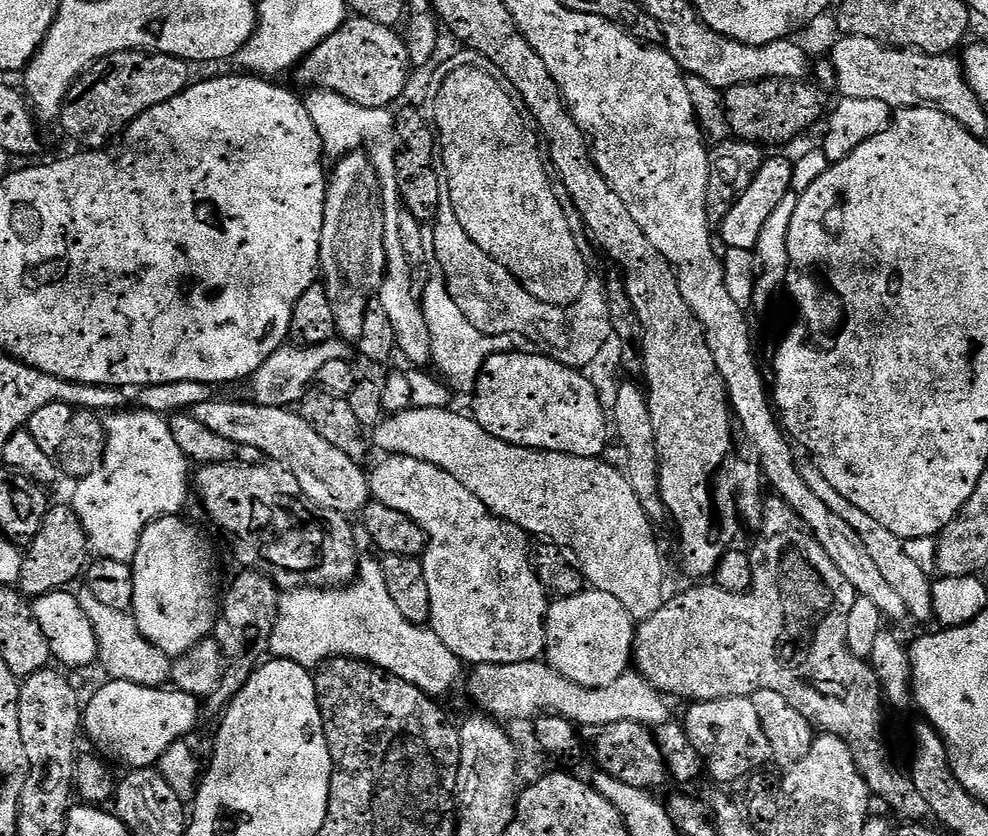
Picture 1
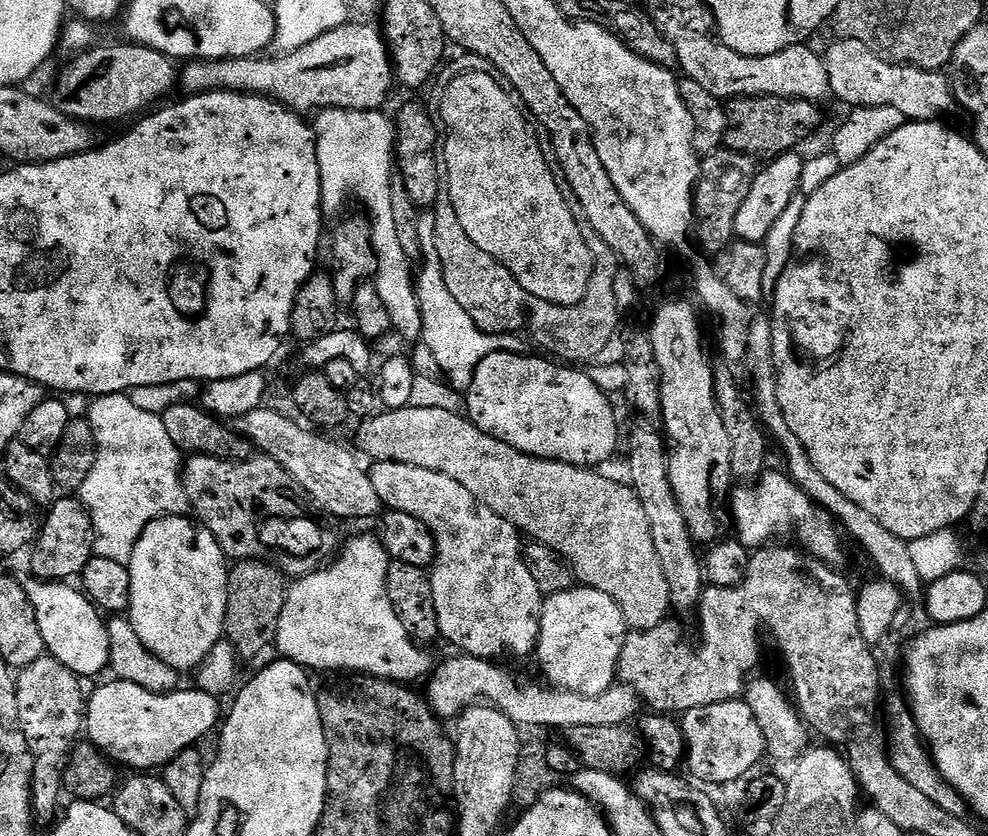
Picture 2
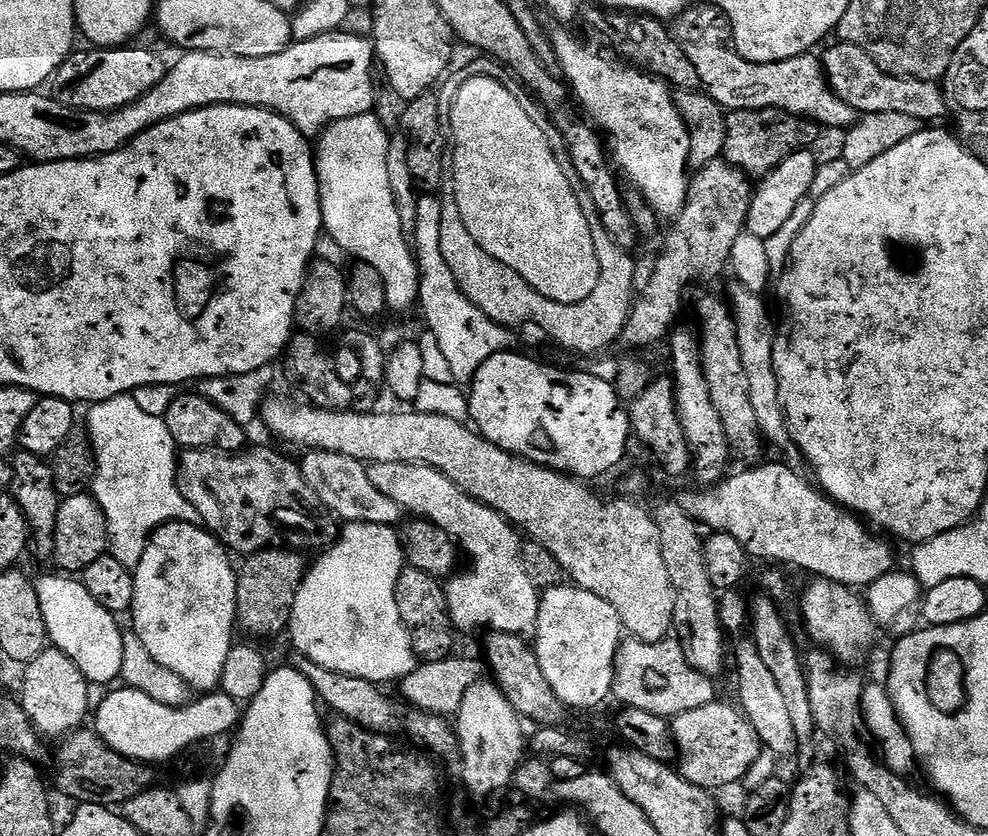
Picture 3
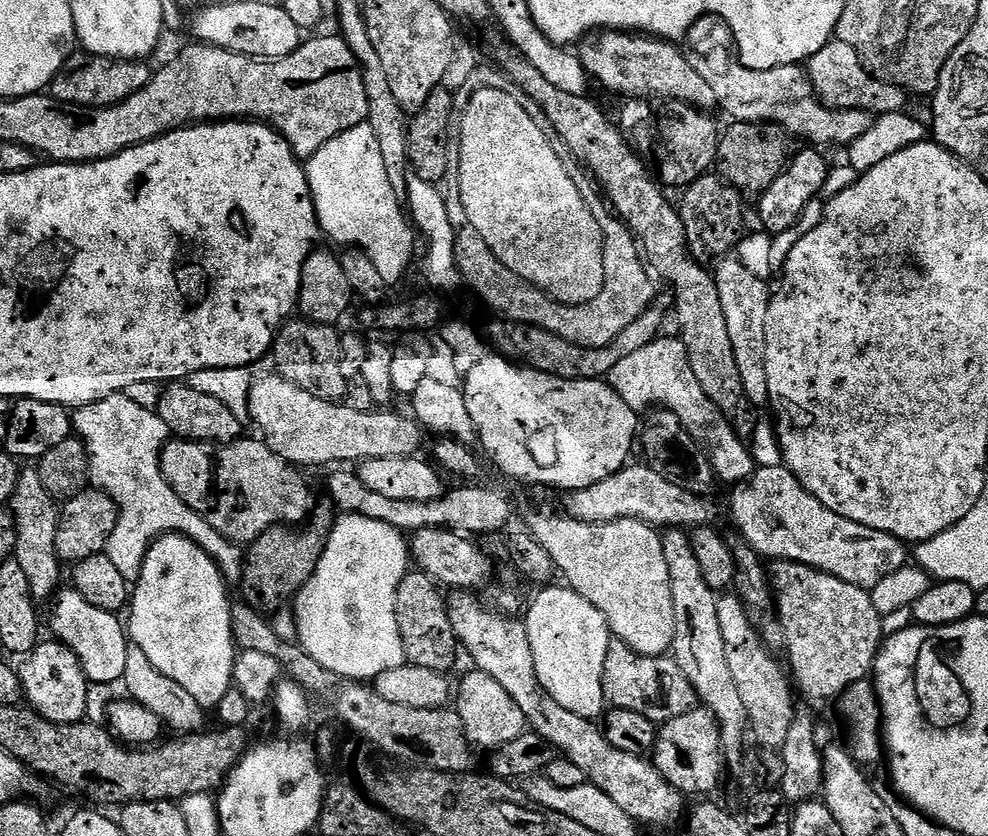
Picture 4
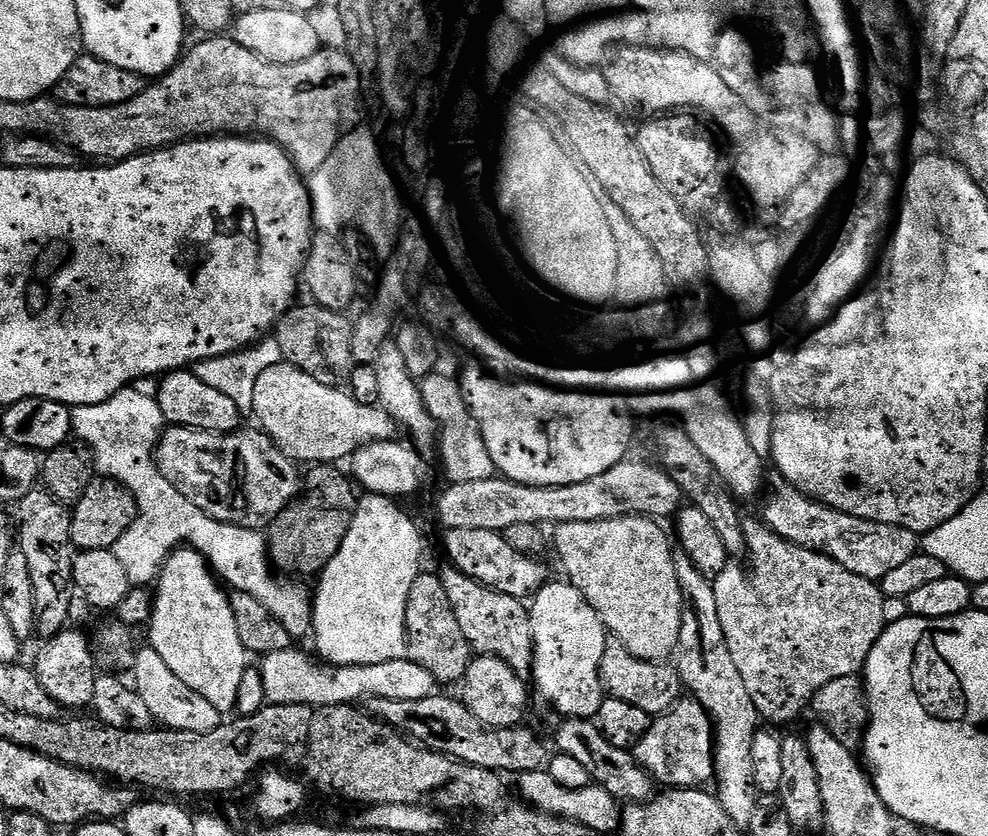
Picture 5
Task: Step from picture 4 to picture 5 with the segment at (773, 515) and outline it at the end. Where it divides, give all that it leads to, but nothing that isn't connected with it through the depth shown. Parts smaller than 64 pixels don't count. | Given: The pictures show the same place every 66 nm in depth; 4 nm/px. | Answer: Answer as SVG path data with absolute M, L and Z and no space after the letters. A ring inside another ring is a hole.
M776 474L773 477L772 493L764 504L762 524L786 542L820 552L838 562L838 566L850 570L850 574L877 582L886 578L890 570L903 566L909 558L914 558L921 551L922 540L917 533L893 524L875 524L873 520L863 520L828 508L811 496L804 495L783 476Z

